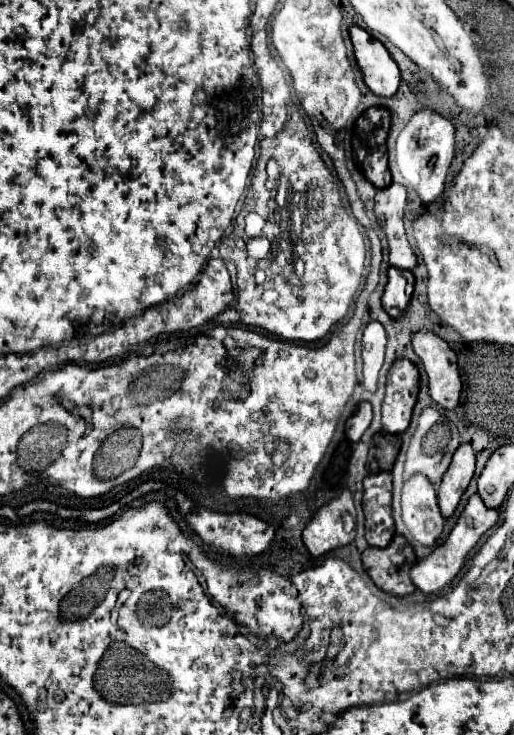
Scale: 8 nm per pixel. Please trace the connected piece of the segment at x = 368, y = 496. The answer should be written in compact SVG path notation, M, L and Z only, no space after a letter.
M380 472L364 478L362 508L366 514L366 540L370 546L384 548L394 538L392 518L392 474Z

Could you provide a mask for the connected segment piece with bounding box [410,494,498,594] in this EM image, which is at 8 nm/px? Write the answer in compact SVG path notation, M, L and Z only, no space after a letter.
M474 494L474 496L468 500L468 504L464 506L462 514L458 516L458 522L456 522L456 526L452 528L452 532L448 534L446 542L442 542L442 544L440 544L438 548L434 548L426 558L418 560L418 562L412 566L410 578L412 578L414 586L420 588L420 590L426 592L426 594L432 594L432 592L442 590L446 584L450 584L452 578L460 572L466 554L476 546L476 542L482 538L482 534L484 534L486 530L490 530L496 522L498 522L498 510L486 508L484 502L482 502L482 498L480 498L478 494Z

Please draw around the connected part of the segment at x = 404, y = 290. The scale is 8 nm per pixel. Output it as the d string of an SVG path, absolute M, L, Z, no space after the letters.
M390 266L388 268L388 284L386 284L384 296L382 296L384 310L392 318L398 318L406 310L412 290L414 290L414 274L410 270L400 270L400 268Z

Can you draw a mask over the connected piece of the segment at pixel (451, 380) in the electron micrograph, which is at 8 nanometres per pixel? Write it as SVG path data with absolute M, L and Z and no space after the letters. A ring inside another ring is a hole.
M416 332L412 336L412 348L428 374L432 400L442 408L456 408L462 388L456 352L432 332Z

